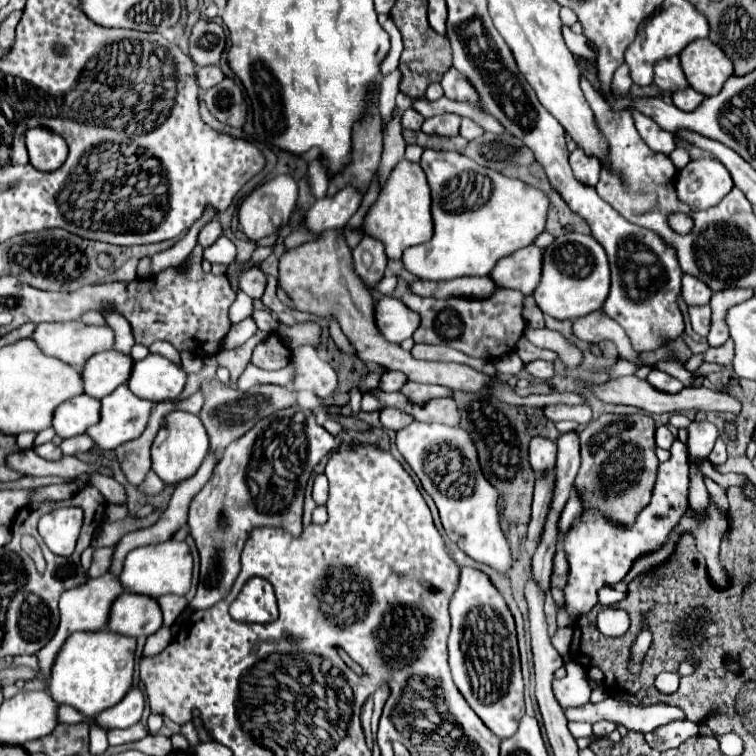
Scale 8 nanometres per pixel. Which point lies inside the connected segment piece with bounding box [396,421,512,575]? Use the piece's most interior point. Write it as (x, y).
(443, 457)

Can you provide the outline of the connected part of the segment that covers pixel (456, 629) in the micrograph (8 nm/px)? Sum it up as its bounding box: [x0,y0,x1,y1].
[450,567,524,739]

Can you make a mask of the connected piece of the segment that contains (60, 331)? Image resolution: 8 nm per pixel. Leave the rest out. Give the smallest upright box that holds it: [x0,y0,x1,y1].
[32,321,114,367]

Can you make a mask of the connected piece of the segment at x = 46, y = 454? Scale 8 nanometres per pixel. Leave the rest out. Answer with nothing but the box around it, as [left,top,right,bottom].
[34,443,62,461]

